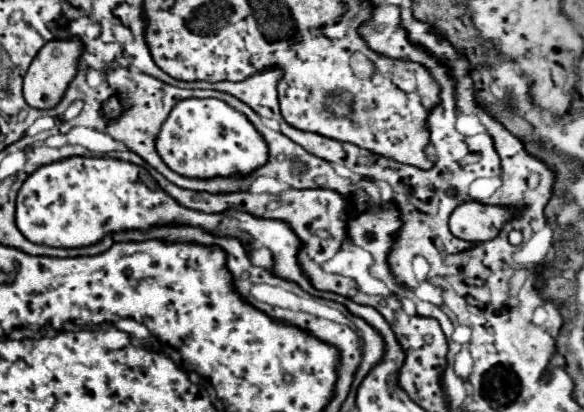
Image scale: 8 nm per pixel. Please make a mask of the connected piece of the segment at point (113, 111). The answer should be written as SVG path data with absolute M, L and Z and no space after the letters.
M113 96L113 98L109 98L105 104L103 104L103 116L107 118L107 120L117 120L119 116L121 116L121 104L119 104L119 100Z

